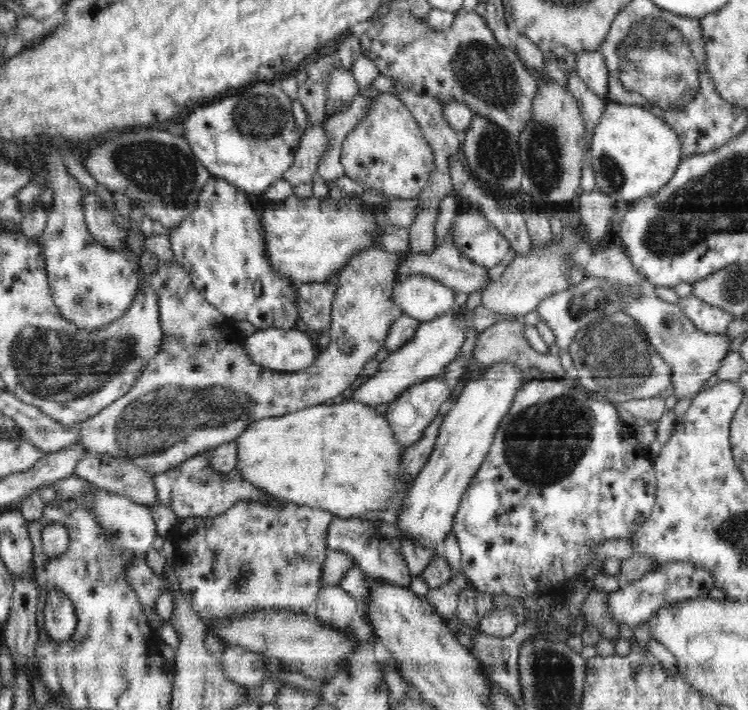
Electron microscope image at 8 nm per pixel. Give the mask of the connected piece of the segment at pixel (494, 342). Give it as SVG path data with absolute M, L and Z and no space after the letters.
M524 320L498 321L490 327L479 332L476 338L476 342L473 347L473 358L482 364L482 367L487 367L496 363L506 362L516 365L518 369L522 369L522 372L529 372L540 376L554 376L556 378L565 379L568 377L576 377L575 369L565 370L560 363L559 355L553 355L551 353L541 354L534 348L530 347L530 344L523 335Z

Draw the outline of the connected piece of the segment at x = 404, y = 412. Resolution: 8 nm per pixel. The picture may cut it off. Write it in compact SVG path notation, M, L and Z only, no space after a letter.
M444 374L432 376L432 378L423 380L421 383L408 387L401 395L387 406L386 418L393 430L394 437L398 440L399 446L406 448L412 446L414 442L422 440L422 432L426 432L426 428L430 426L430 421L440 410L440 404L446 400L454 398L454 392L450 391L446 377Z

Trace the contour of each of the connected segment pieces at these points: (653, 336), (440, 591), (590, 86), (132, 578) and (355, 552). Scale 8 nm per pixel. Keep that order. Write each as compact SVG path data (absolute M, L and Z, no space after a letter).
M656 294L642 295L639 299L624 297L621 306L621 310L632 316L643 328L644 337L652 343L654 351L670 365L671 384L678 400L692 400L702 390L704 382L714 376L722 359L732 351L730 340L725 334L698 330L677 304L670 304Z
M462 568L461 572L454 574L454 578L430 591L427 595L428 601L432 603L434 610L446 622L456 616L458 594L467 589L468 579Z
M598 49L579 52L575 60L575 70L589 91L608 101L608 69Z
M136 555L131 568L127 571L126 579L132 585L144 608L156 606L156 600L163 593L164 583L162 583L162 576L154 574L154 570L150 568L143 556Z
M334 517L328 528L328 550L342 550L352 556L355 566L358 566L367 578L375 581L388 581L394 585L410 589L410 573L403 553L392 546L392 539L378 535L378 526L382 521L374 519L357 519L356 517Z

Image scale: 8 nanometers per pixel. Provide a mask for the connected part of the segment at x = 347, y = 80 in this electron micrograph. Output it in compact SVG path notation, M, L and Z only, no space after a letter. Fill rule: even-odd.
M334 66L330 70L328 78L326 116L332 117L348 108L349 104L359 94L359 85L356 83L354 75L342 66ZM340 106L346 107L340 110Z

